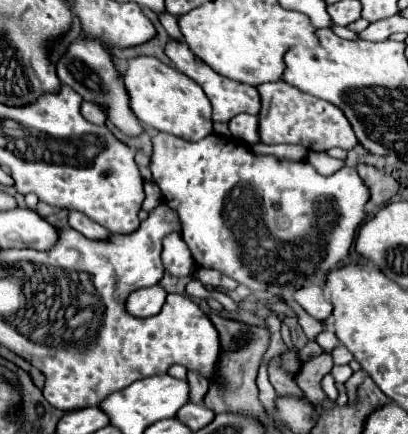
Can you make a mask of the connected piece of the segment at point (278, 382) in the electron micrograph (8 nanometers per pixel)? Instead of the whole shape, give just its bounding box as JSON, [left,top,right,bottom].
[269,358,303,396]

